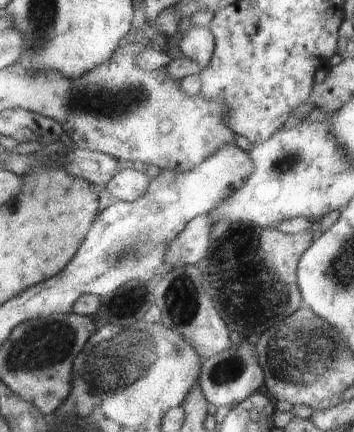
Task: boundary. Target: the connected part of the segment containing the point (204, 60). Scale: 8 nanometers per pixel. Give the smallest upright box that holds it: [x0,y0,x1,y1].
[176,27,215,68]

